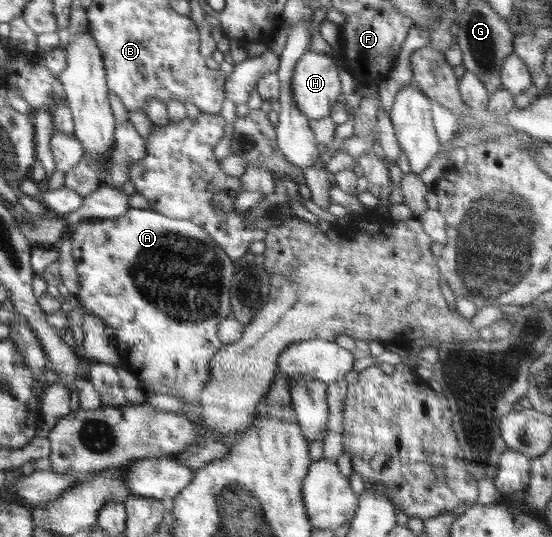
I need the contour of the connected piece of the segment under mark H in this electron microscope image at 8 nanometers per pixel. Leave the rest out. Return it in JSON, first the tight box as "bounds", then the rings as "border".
{"bounds":[291,50,341,120],"border":[[[308,50],[298,59],[291,75],[291,92],[295,106],[302,115],[310,120],[319,120],[330,116],[330,109],[338,101],[341,93],[339,70],[340,66],[337,65],[334,58],[326,53],[315,53]]]}

